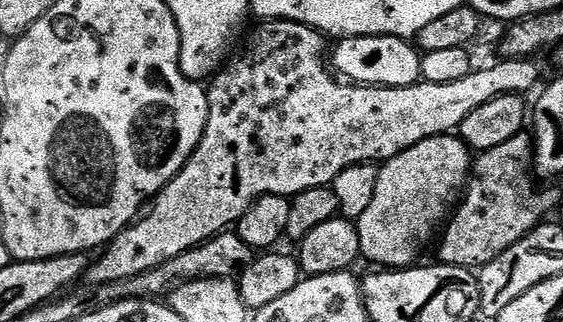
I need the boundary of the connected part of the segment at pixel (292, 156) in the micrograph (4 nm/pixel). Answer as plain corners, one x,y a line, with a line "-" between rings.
267,19
257,24
259,27
249,32
248,38
241,44
240,50
223,66
217,75
213,76
208,83
208,98
210,101
210,112
206,128
202,134
202,140
198,142
198,147
190,155
190,159
182,166
181,171
174,176
171,183
167,183
149,204
148,210
141,217
135,218
129,227
125,227
114,239
106,244
99,259
95,258
90,266
86,268
84,276
85,282
90,285
99,283
111,283
112,281
124,281
136,277
140,273
148,273
148,269
156,269
172,257
180,257
188,249
198,247
204,241
211,239
213,235
218,235
221,231
233,228
241,219
247,209
254,204
257,199
265,195
284,195
293,197
304,193
304,189
316,189
317,187
328,187
333,184
334,178
344,169
348,169
357,163
374,163
375,161
385,161
396,157
402,151
408,150
412,145
424,141
428,137
437,135
449,135
457,132
462,126
464,117
472,113
472,109
480,109
480,105
488,105
501,95
525,96
526,91
530,91
534,86
539,86
538,78
542,71
534,64
533,58
528,59
502,59
494,63
491,67
482,67
471,70
468,77
460,77
460,81
448,81
448,85
436,85
419,81
407,87
365,87
362,83
352,83
343,81
332,70
328,62
328,39
322,32
314,27
309,27
303,23
297,23
291,19

